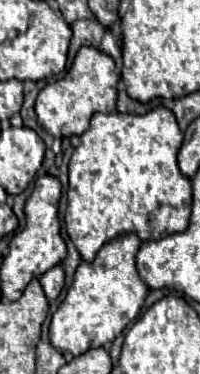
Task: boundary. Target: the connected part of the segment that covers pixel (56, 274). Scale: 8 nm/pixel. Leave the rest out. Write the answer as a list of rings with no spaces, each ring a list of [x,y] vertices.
[[[55,265],[55,267],[49,269],[47,273],[43,273],[43,275],[39,277],[39,281],[41,281],[41,285],[43,285],[43,291],[45,291],[47,299],[49,299],[49,301],[55,301],[55,299],[59,297],[59,293],[61,293],[63,285],[65,285],[65,273],[63,273],[61,265]]]

